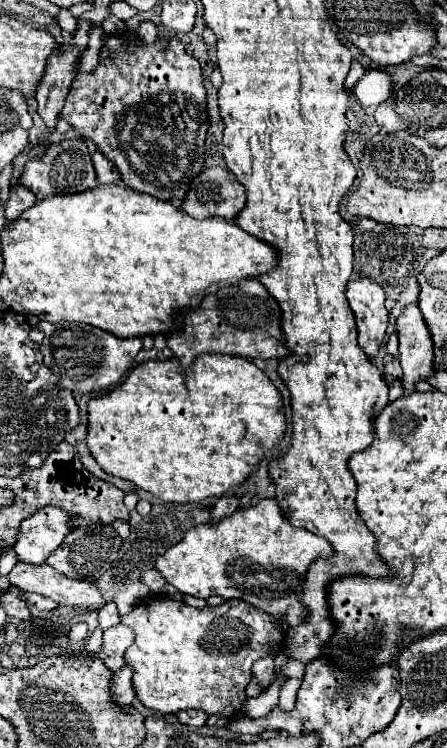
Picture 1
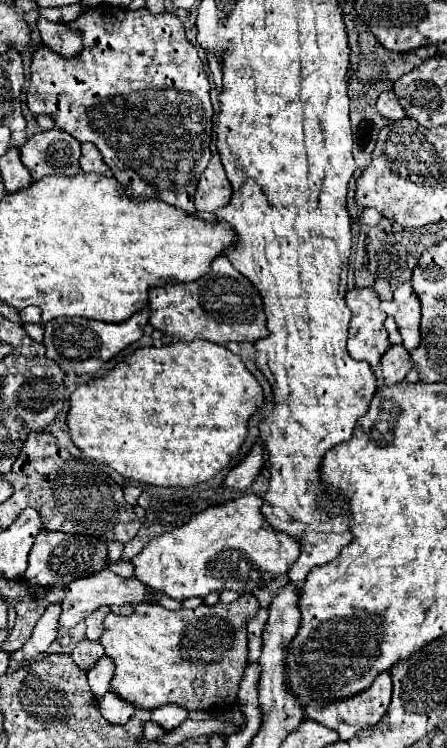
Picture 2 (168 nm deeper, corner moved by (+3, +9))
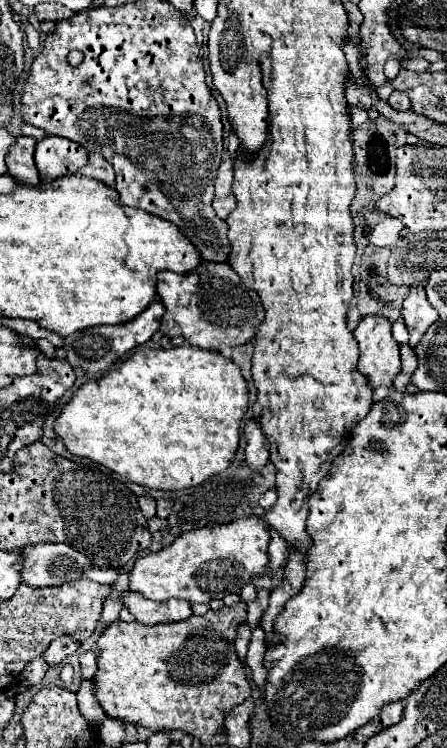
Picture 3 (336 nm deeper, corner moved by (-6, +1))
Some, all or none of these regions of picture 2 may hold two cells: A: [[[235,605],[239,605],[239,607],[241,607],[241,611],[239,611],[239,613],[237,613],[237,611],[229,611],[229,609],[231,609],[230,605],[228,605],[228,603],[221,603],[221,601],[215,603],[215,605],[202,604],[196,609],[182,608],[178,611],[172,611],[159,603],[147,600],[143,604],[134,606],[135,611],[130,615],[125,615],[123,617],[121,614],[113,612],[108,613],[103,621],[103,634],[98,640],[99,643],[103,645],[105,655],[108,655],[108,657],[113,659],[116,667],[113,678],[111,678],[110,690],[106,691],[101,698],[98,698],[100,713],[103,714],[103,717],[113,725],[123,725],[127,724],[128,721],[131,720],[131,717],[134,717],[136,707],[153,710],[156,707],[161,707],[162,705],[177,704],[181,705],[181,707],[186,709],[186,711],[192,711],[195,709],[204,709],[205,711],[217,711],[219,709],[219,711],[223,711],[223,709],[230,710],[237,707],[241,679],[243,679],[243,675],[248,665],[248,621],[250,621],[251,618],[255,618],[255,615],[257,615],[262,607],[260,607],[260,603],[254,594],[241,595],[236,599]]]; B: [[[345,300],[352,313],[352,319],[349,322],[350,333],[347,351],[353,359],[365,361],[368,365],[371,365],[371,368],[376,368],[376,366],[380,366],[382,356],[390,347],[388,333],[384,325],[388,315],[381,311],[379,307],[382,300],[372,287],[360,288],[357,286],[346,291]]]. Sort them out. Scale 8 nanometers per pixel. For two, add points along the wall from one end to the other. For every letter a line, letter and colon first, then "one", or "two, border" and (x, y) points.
A: two, border (110, 691), (128, 700), (135, 707)
B: one

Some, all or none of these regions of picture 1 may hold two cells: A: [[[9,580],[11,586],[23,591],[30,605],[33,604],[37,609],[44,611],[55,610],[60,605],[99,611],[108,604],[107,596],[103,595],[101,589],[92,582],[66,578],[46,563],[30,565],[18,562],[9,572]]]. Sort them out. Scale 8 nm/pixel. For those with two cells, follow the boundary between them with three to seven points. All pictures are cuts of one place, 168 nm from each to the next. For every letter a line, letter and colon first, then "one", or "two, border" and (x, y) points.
A: two, border (24, 594), (26, 592), (35, 592), (53, 599), (59, 605)

